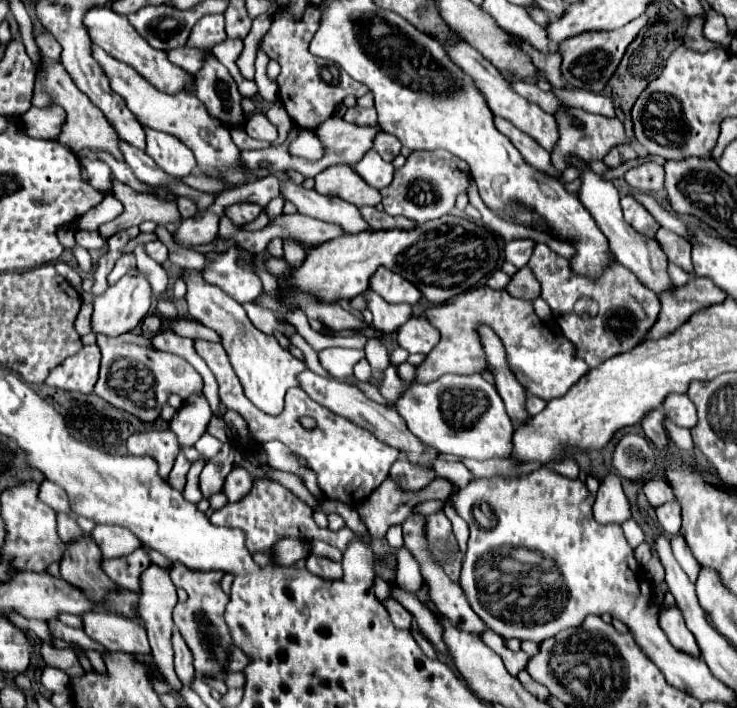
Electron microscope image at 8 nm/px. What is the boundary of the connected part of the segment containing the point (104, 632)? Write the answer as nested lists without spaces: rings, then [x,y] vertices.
[[[84,613],[84,631],[102,643],[108,651],[124,651],[130,655],[148,655],[150,645],[146,629],[136,625],[130,617],[114,613]]]

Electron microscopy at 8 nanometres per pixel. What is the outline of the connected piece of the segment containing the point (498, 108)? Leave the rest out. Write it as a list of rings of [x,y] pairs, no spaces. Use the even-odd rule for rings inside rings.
[[[456,41],[454,45],[452,45],[452,43],[442,43],[442,45],[444,45],[448,57],[450,57],[468,77],[472,77],[476,89],[482,93],[482,97],[486,99],[486,103],[488,103],[488,107],[492,109],[494,115],[500,115],[500,117],[508,119],[510,123],[514,123],[520,131],[524,131],[524,133],[530,135],[534,141],[538,141],[548,153],[554,151],[554,145],[556,145],[560,133],[558,133],[558,121],[556,121],[550,113],[544,113],[538,105],[530,103],[530,101],[524,99],[522,95],[518,95],[518,93],[512,89],[512,81],[506,79],[488,59],[484,59],[484,57],[482,57],[474,47],[470,47],[466,41]]]

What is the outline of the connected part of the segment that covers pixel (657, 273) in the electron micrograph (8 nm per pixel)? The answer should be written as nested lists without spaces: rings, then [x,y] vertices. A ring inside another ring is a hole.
[[[576,155],[568,157],[568,165],[576,167],[580,171],[578,179],[580,179],[582,185],[576,191],[576,197],[590,211],[590,215],[594,217],[594,221],[598,223],[598,227],[602,229],[602,233],[608,237],[610,249],[616,255],[616,261],[620,265],[628,267],[632,273],[636,273],[636,277],[640,277],[640,281],[644,281],[644,285],[648,285],[654,293],[662,293],[664,289],[672,289],[672,281],[670,281],[670,277],[666,273],[666,255],[664,255],[664,251],[660,249],[660,245],[658,245],[656,239],[650,239],[650,237],[644,237],[644,235],[636,233],[632,229],[632,225],[628,225],[622,219],[620,195],[618,195],[614,183],[608,181],[608,179],[604,179],[602,173],[594,173],[590,169],[590,165],[584,159],[576,157]]]

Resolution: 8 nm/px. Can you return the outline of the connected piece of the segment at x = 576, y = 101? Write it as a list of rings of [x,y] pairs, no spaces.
[[[554,89],[553,91],[556,91],[560,95],[560,99],[564,99],[568,105],[580,107],[580,109],[590,111],[590,113],[614,117],[614,107],[612,107],[612,101],[608,97],[588,93],[588,91],[576,91],[576,89]]]

